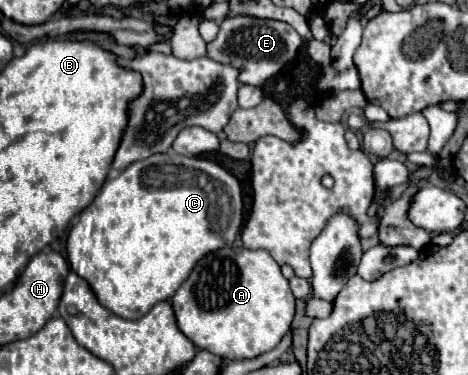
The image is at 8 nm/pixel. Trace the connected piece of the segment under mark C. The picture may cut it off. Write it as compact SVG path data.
M158 153L132 163L100 189L70 229L66 253L70 269L88 281L100 305L122 319L140 319L152 305L176 293L198 259L210 251L232 245L243 224L243 196L234 175L206 159Z

